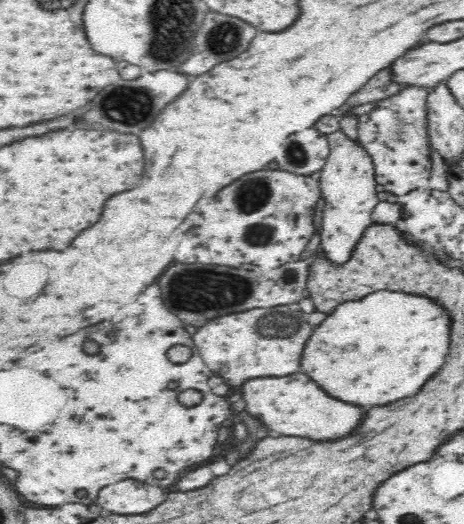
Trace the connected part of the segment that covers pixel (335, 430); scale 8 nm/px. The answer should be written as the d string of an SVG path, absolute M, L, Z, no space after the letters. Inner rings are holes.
M303 373L247 381L241 391L247 401L247 411L259 417L269 427L269 431L275 431L283 437L303 437L317 443L341 441L357 433L367 417L367 411L363 407L329 397L311 377Z

